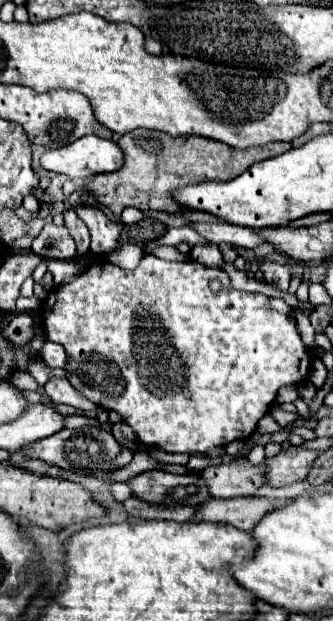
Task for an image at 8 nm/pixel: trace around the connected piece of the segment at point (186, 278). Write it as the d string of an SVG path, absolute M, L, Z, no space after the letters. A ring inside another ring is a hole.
M144 255L144 259L140 261L140 265L134 271L126 271L118 265L112 265L110 261L104 263L94 263L86 269L86 273L78 275L72 283L66 285L56 285L46 301L42 303L42 311L44 311L44 331L46 337L54 343L60 343L66 353L68 353L68 363L66 363L66 371L68 371L68 379L70 383L82 393L86 395L90 401L94 401L98 407L106 409L106 411L118 411L124 417L124 423L128 423L138 439L144 445L154 445L160 447L168 453L198 453L204 455L214 447L226 447L232 441L246 441L254 429L256 423L268 413L272 401L276 399L276 393L280 387L284 385L298 385L304 381L304 377L308 379L310 373L310 355L302 345L302 339L298 335L298 327L296 321L284 313L276 313L268 307L268 297L262 293L246 293L246 291L238 291L232 287L230 277L224 269L218 267L204 267L198 261L184 261L184 263L176 263L176 261L164 261L156 255ZM212 279L220 279L222 281L222 289L220 293L212 293L210 291L210 281Z

